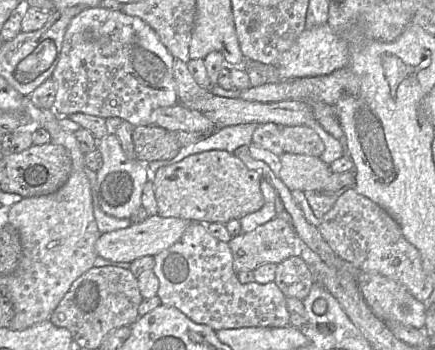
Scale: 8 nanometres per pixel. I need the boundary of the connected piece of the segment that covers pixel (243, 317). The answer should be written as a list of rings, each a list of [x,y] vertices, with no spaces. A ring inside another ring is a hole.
[[[190,223],[181,238],[154,256],[152,272],[159,280],[156,296],[197,324],[221,329],[281,328],[290,324],[286,296],[274,282],[241,284],[233,270],[228,243],[213,237],[205,224]]]

